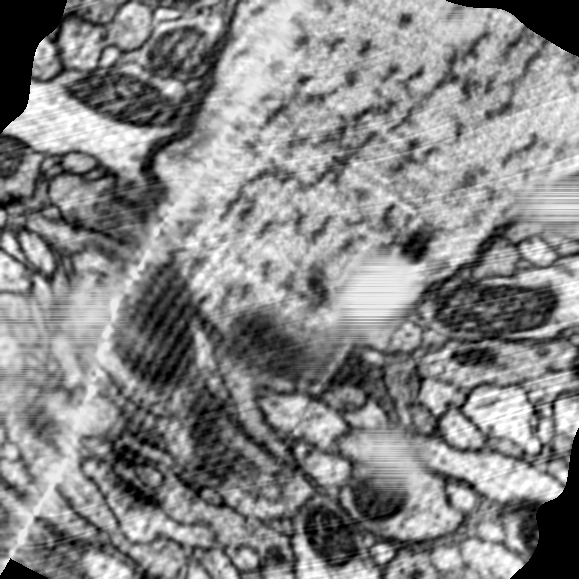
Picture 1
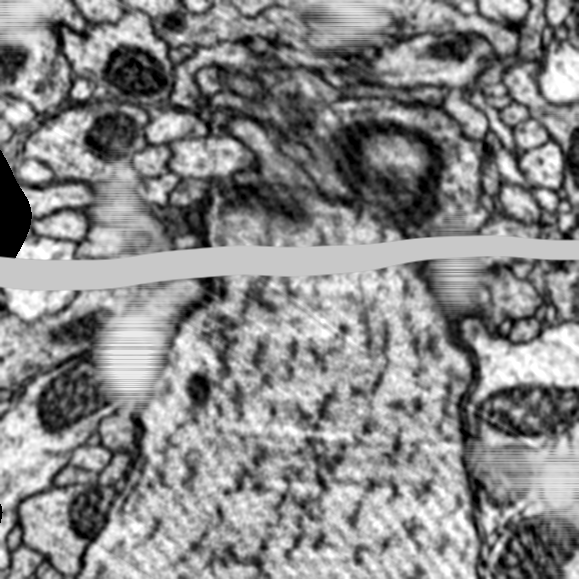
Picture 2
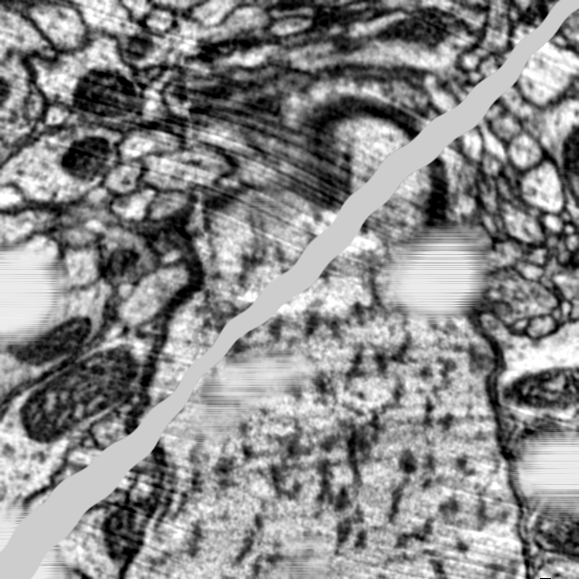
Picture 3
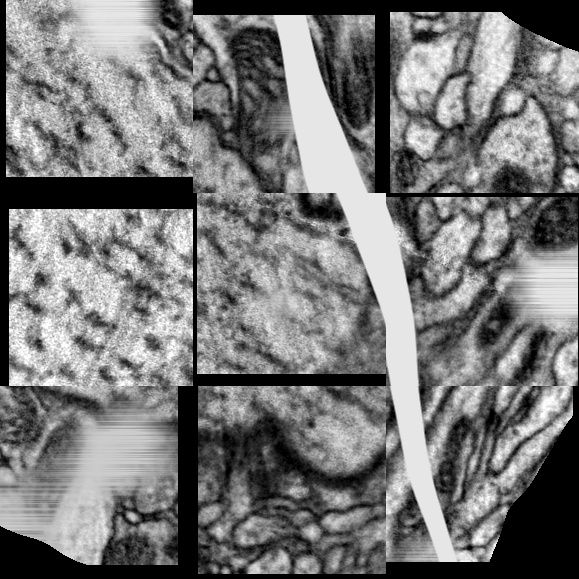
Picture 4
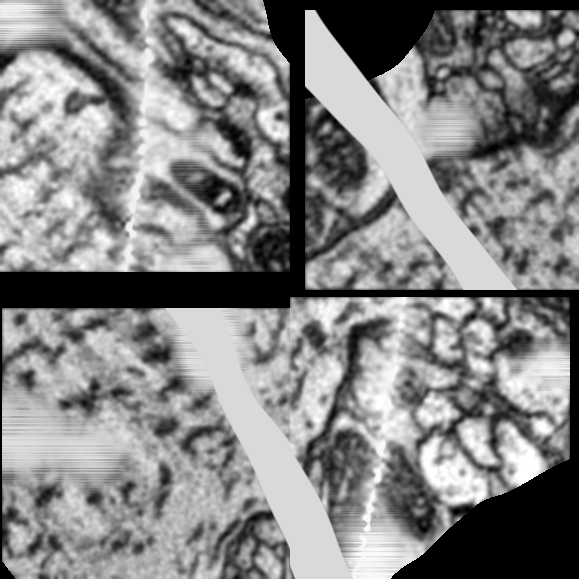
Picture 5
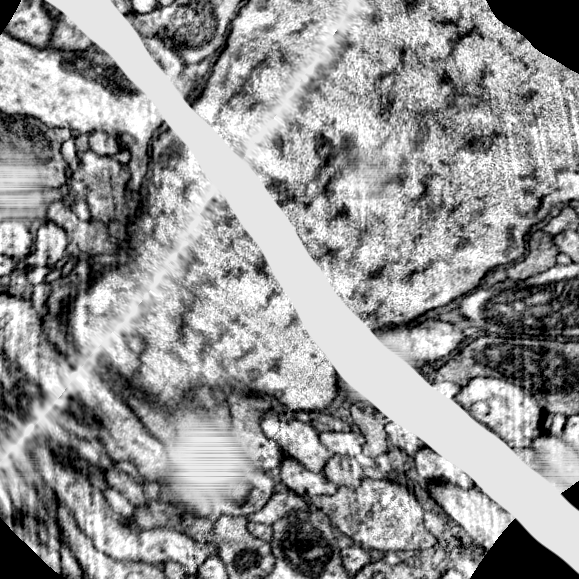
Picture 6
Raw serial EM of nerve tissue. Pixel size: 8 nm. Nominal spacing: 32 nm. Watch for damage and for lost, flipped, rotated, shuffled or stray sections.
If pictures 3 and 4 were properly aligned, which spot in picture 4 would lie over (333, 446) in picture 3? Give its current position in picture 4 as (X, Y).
(138, 263)

